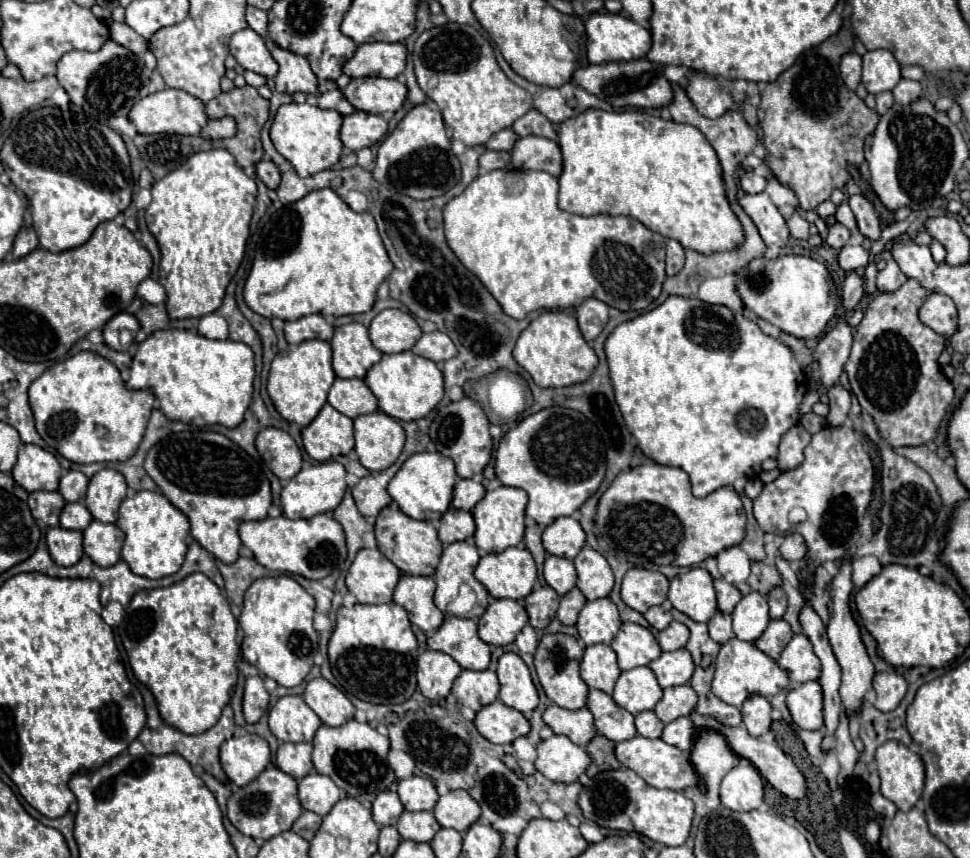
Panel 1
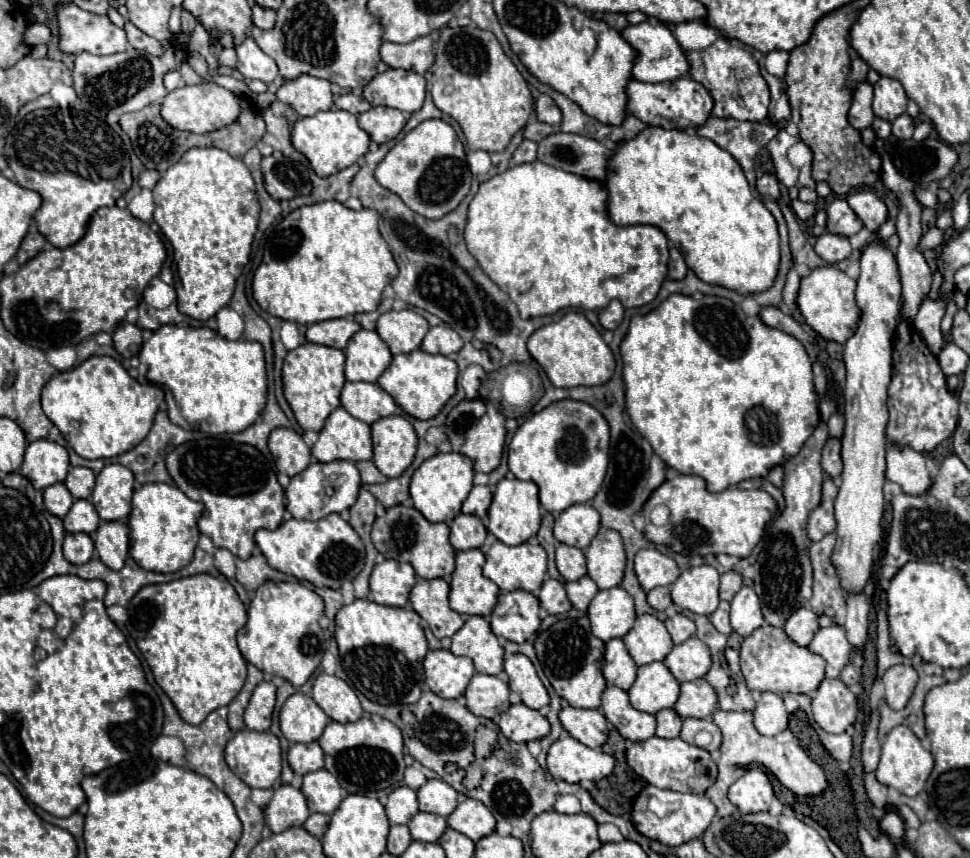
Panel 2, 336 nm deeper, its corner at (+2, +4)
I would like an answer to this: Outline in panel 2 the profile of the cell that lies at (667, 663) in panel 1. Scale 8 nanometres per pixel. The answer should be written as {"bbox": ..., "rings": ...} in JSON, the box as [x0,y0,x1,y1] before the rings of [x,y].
{"bbox":[663,637,711,681],"rings":[[[689,637],[685,643],[675,645],[663,663],[677,681],[693,681],[711,669],[711,653],[701,639]]]}

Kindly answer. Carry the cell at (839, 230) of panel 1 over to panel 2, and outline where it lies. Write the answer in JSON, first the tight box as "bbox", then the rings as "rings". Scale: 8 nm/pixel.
{"bbox":[815,233,851,265],"rings":[[[823,233],[815,243],[815,253],[821,259],[825,259],[829,265],[833,265],[833,263],[839,263],[851,255],[851,245],[849,245],[847,237]]]}

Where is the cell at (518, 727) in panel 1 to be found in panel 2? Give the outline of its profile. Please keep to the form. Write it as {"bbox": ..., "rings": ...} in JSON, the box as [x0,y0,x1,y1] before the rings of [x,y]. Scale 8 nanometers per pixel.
{"bbox":[499,703,551,743],"rings":[[[517,703],[517,705],[511,705],[505,713],[501,713],[499,729],[507,739],[517,743],[521,741],[527,743],[549,735],[551,725],[539,711],[529,709],[525,703]]]}

